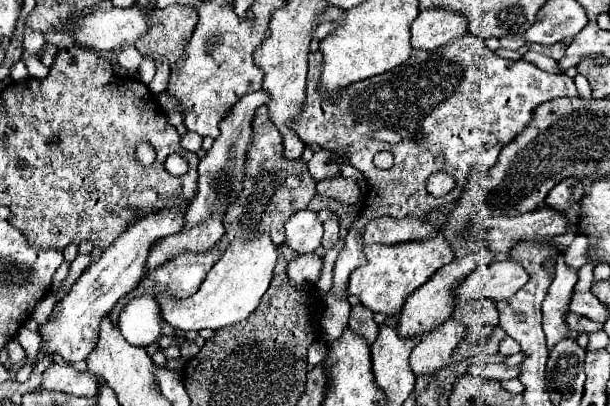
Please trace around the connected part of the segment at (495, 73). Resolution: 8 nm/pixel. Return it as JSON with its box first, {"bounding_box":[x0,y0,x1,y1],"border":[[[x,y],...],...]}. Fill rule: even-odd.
{"bounding_box":[290,33,578,343],"border":[[[470,33],[434,51],[412,51],[408,61],[400,67],[352,83],[350,89],[340,91],[338,97],[324,97],[318,91],[320,73],[322,53],[314,51],[308,59],[308,93],[304,111],[290,123],[290,127],[306,145],[318,143],[324,149],[344,151],[350,165],[364,173],[370,187],[360,219],[350,227],[344,249],[336,259],[334,285],[324,295],[326,305],[322,329],[330,343],[340,337],[348,325],[350,303],[342,293],[348,287],[350,273],[364,265],[364,245],[360,239],[362,227],[370,219],[382,215],[396,219],[422,217],[422,213],[456,201],[468,185],[470,173],[490,171],[504,145],[522,133],[540,103],[558,97],[578,97],[578,91],[574,79],[568,75],[550,75],[522,59],[502,59],[496,51],[488,49],[480,37]],[[380,127],[396,131],[402,141],[396,147],[382,147],[372,139],[372,133]],[[384,149],[394,155],[394,165],[390,169],[378,169],[372,163],[374,155]],[[438,169],[456,179],[456,187],[444,197],[434,197],[426,191],[426,179]]]}

